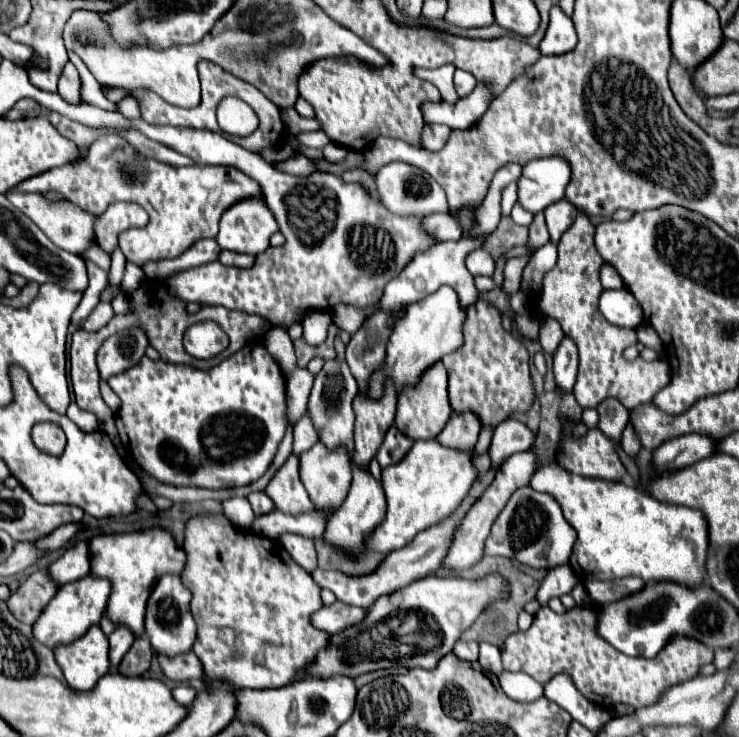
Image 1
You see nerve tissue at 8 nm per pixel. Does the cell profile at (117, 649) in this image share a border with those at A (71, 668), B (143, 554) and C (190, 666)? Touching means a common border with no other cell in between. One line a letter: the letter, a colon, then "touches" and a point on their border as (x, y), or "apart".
A: touches (108, 653)
B: touches (129, 627)
C: apart

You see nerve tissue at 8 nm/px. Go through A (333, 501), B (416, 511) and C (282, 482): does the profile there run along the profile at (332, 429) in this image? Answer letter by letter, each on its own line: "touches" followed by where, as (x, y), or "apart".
A: touches (334, 448)
B: apart
C: apart

